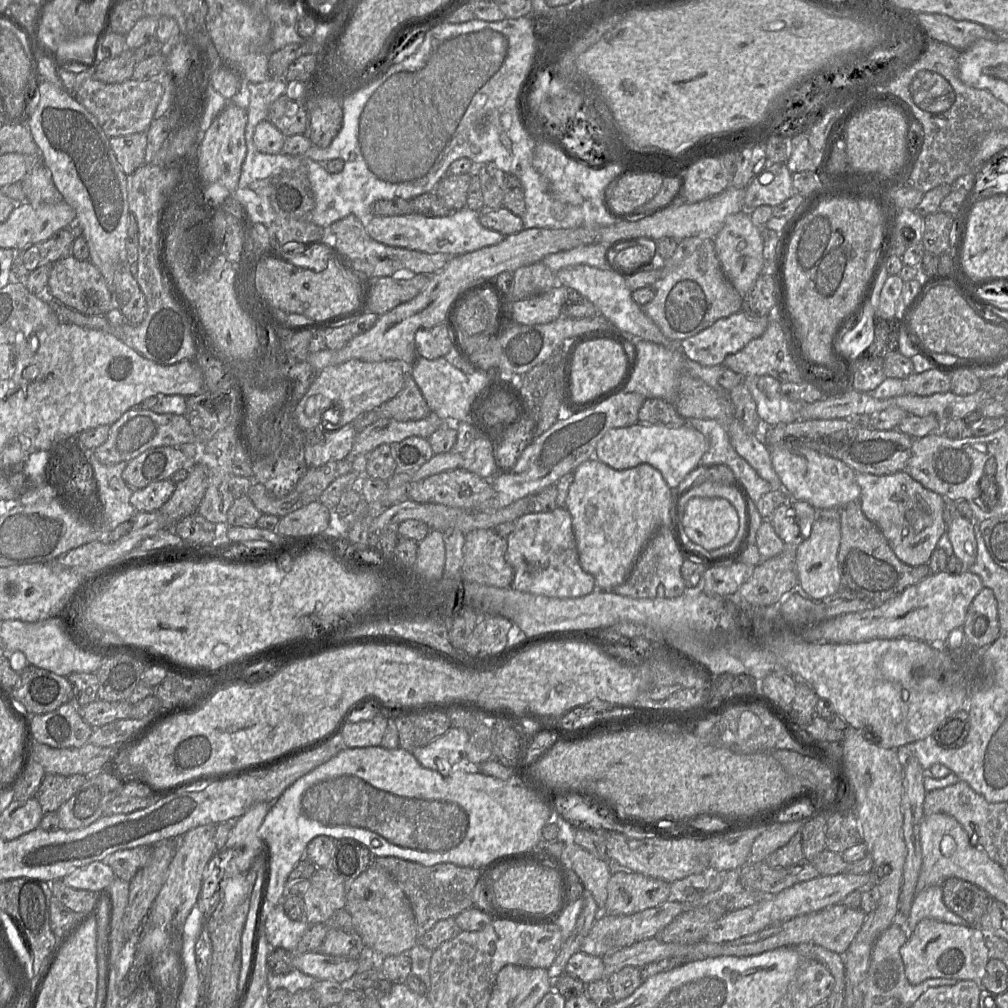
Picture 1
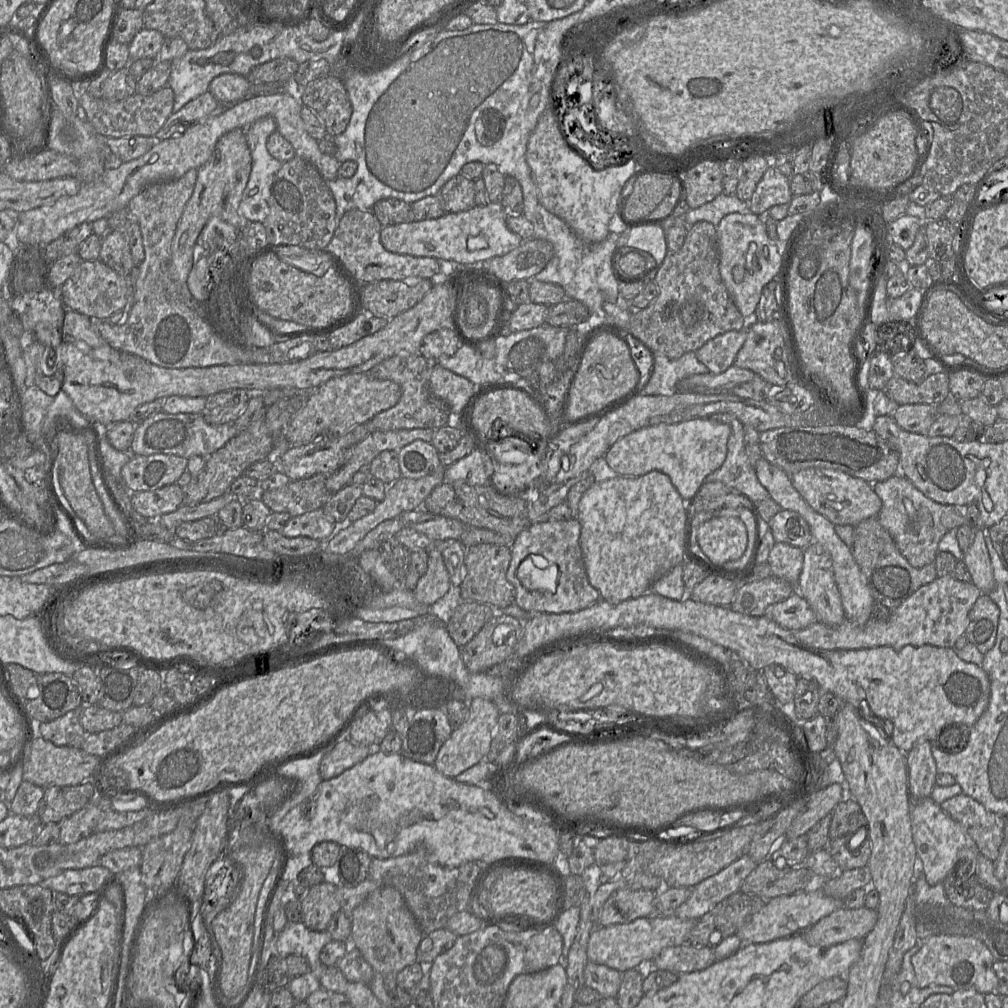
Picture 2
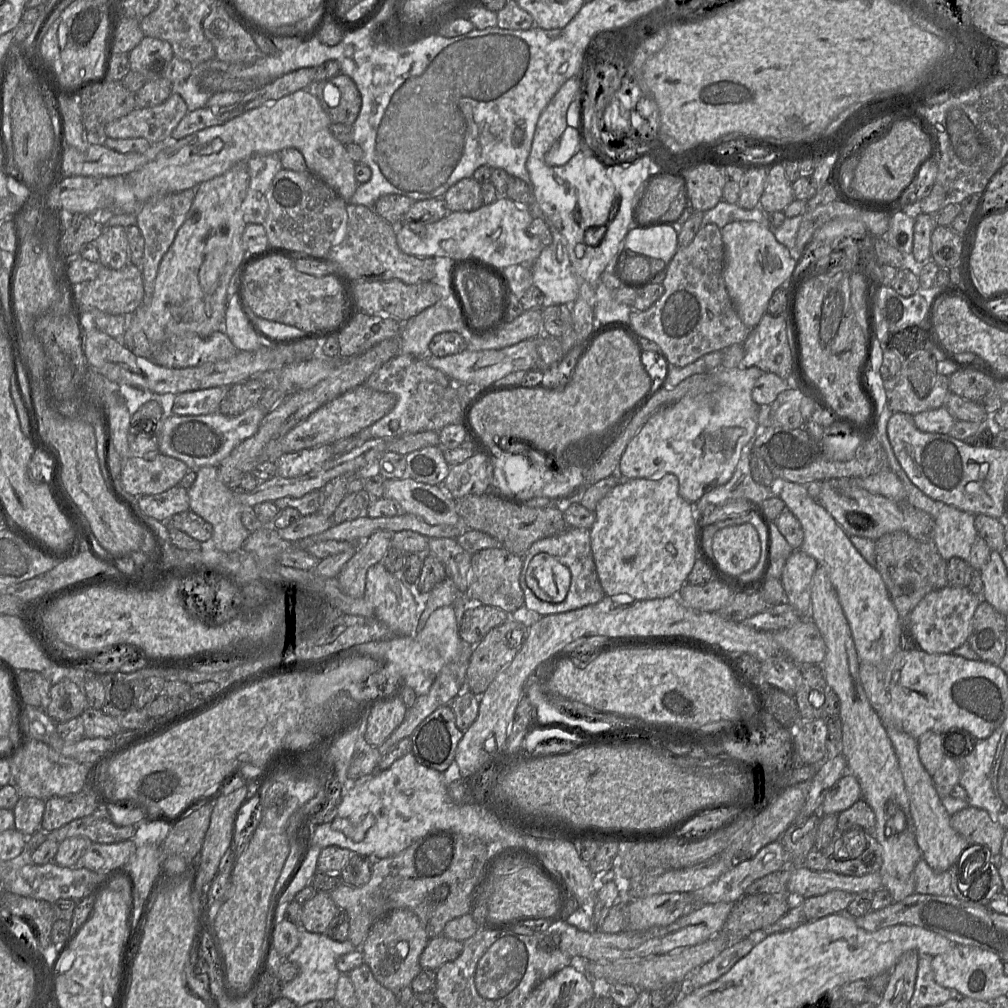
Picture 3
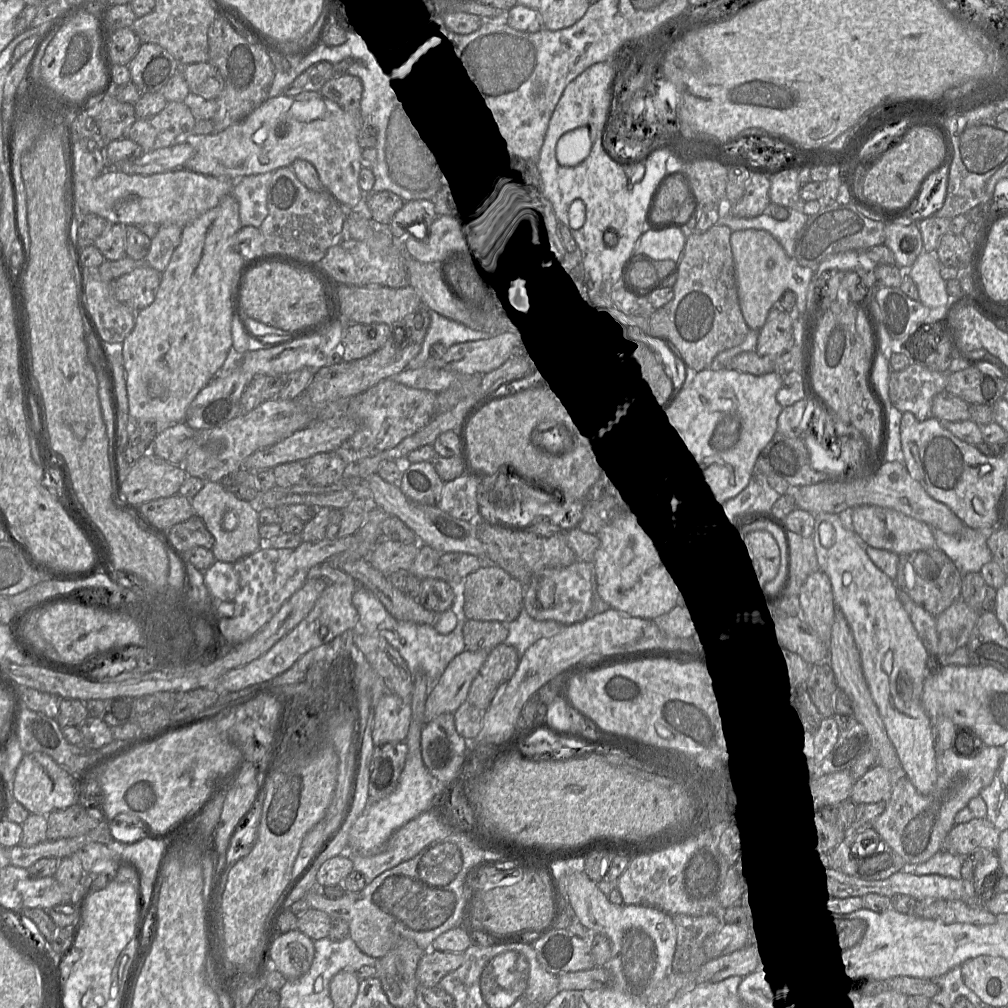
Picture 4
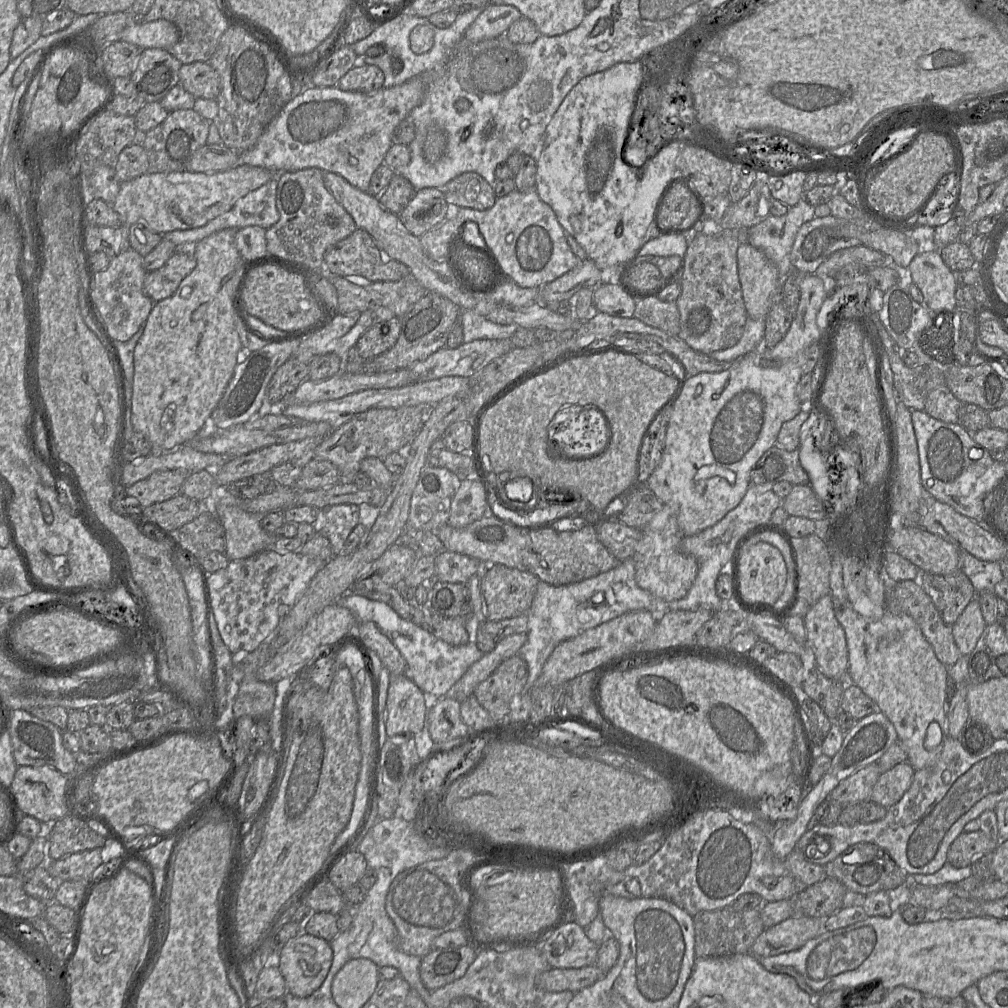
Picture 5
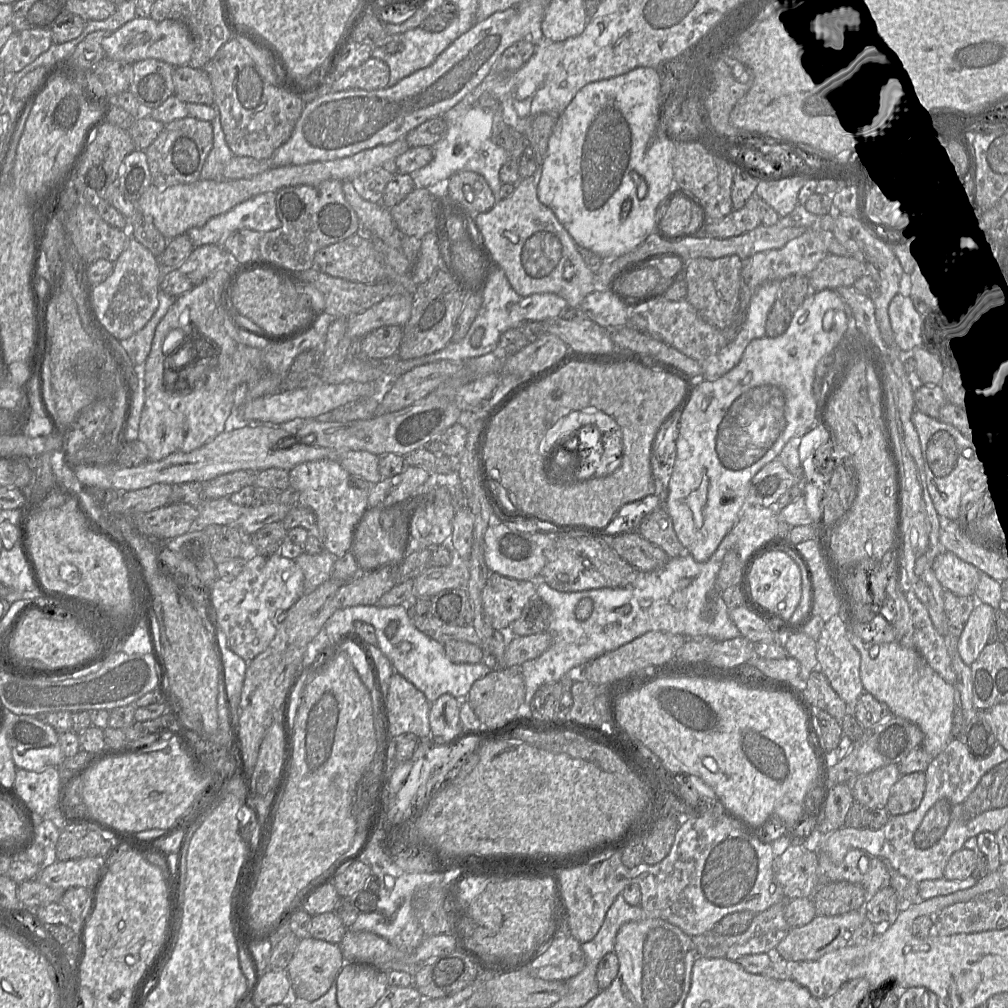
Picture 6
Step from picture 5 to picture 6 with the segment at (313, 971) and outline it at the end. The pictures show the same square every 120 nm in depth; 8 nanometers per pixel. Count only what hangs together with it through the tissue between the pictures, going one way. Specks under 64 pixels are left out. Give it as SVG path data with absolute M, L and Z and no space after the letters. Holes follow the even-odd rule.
M307 937L300 940L286 971L291 982L292 997L305 1001L315 1001L331 987L345 965L345 958L338 944Z

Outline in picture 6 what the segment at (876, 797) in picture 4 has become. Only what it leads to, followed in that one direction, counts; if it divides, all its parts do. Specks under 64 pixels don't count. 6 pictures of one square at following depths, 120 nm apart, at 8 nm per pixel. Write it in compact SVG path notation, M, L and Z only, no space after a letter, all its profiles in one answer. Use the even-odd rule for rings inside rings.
M924 771L903 774L893 785L886 808L890 816L915 810L921 803L926 787Z

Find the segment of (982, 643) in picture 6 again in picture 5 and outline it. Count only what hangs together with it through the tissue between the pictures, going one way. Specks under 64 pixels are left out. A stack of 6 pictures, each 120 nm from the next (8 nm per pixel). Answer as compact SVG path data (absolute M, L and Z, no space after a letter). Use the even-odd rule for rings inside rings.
M973 599L952 626L954 640L962 655L970 655L986 626L979 601Z

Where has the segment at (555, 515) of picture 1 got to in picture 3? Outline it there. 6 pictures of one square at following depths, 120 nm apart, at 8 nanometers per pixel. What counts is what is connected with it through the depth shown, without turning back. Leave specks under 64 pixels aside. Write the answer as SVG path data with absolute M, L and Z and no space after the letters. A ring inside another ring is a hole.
M568 528L558 535L540 539L521 558L524 606L541 616L580 609L606 596L597 575L587 529Z

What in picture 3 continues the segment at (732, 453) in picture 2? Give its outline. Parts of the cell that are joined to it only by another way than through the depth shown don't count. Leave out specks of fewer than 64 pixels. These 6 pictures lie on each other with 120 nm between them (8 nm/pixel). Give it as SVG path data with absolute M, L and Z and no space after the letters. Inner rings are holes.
M751 441L744 446L740 459L731 479L724 485L708 490L696 504L693 504L696 513L696 523L699 532L699 552L702 560L704 524L703 511L714 509L716 506L728 500L746 500L752 505L760 507L760 504L771 498L772 490L768 486L757 483L751 476L749 459L751 456Z

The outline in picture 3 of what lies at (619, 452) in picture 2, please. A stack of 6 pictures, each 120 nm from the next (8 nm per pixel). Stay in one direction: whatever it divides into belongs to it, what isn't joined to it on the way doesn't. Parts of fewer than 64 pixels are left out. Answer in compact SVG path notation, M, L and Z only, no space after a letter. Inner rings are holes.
M720 366L717 369L710 370L711 376L714 376L716 378L716 389L712 392L700 393L699 395L685 395L675 404L659 410L657 413L651 416L650 419L641 428L641 430L627 444L618 465L618 475L620 475L623 480L638 478L657 480L662 478L665 474L673 474L678 479L678 489L680 495L692 505L696 504L696 502L698 502L708 490L726 484L731 479L735 471L735 468L741 456L742 449L760 431L757 422L759 405L753 401L751 393L756 380L763 373L764 371L757 367L744 368L741 366L739 368L725 368Z

